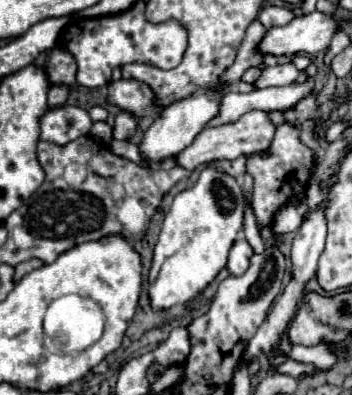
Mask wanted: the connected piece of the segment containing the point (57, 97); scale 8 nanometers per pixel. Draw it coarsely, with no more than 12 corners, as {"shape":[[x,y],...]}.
{"shape":[[51,86],[49,106],[65,104],[69,86]]}

